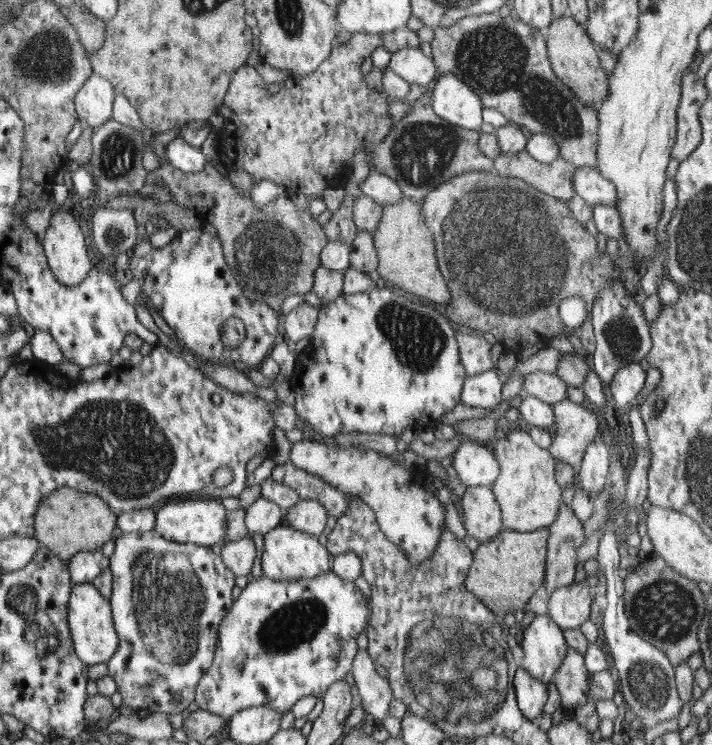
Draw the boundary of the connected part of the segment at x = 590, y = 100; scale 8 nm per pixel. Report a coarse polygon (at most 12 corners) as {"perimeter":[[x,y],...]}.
{"perimeter":[[568,14],[545,30],[557,77],[588,106],[609,93],[599,50]]}

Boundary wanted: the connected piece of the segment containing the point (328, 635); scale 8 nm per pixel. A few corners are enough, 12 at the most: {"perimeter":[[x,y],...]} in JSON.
{"perimeter":[[354,581],[248,582],[198,709],[290,711],[352,670]]}

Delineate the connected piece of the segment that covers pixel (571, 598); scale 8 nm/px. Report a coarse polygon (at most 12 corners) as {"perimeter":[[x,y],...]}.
{"perimeter":[[597,574],[557,588],[548,615],[560,629],[590,616]]}

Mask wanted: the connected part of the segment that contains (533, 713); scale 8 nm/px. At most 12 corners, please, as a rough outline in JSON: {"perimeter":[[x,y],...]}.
{"perimeter":[[521,667],[514,684],[520,711],[532,722],[542,717],[546,684]]}

